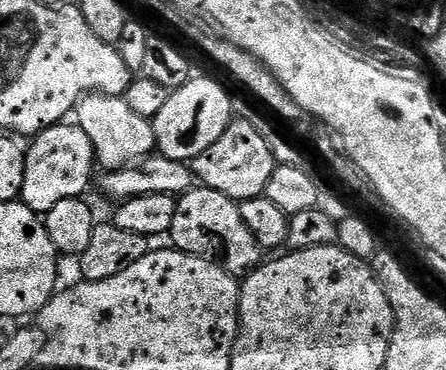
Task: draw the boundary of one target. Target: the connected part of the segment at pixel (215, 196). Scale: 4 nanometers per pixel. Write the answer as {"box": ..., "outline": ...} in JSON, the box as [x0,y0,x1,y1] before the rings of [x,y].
{"box":[169,184,261,276],"outline":[[[202,184],[178,195],[177,216],[173,218],[169,241],[174,249],[218,262],[224,270],[236,276],[250,274],[261,262],[261,248],[241,218],[239,203]]]}

